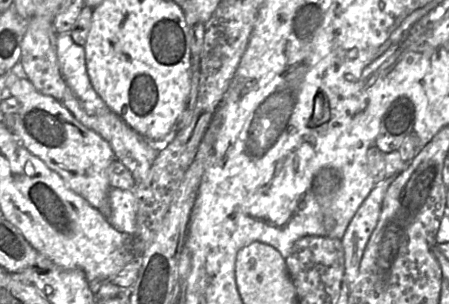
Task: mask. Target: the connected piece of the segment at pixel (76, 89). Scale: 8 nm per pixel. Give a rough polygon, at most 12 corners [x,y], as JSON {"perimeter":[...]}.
{"perimeter":[[57,34],[60,72],[86,111],[112,112],[90,82],[84,47]]}

